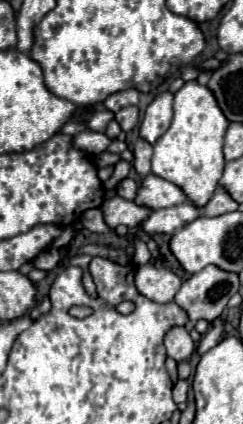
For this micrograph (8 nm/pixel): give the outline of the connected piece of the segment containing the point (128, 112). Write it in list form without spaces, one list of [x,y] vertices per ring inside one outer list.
[[[134,105],[132,107],[124,107],[114,117],[120,123],[122,131],[130,131],[138,123],[138,107],[134,107]]]

